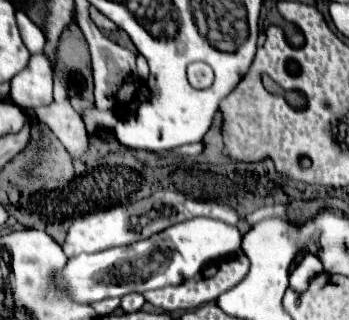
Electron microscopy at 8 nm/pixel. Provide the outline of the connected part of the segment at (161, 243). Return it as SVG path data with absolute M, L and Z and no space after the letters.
M190 218L186 222L170 226L168 230L152 234L150 238L140 240L136 244L70 258L64 268L62 280L68 286L72 298L76 298L76 302L86 304L112 296L122 298L124 294L130 292L142 294L146 290L156 290L172 284L176 286L192 278L204 264L234 254L240 248L240 244L242 234L238 232L236 226L212 218Z

